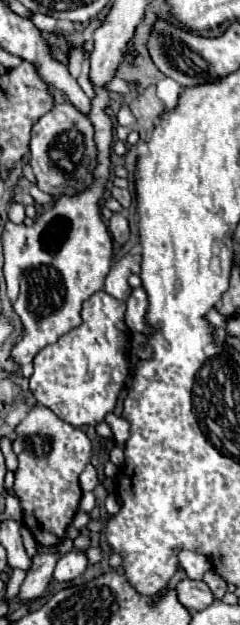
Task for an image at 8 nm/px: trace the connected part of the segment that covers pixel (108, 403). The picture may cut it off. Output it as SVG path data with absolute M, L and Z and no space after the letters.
M105 291L93 293L81 309L83 323L63 335L57 343L41 349L33 363L35 373L29 379L31 393L37 403L53 409L57 417L73 427L99 425L105 415L115 409L117 397L129 375L127 369L127 339L125 303L107 295Z

